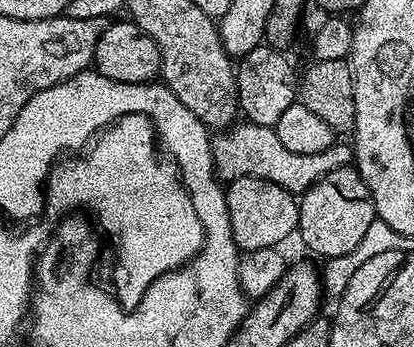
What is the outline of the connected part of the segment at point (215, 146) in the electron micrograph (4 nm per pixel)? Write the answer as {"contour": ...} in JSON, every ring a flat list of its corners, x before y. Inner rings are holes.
{"contour":[[249,122,229,125,211,139,210,145,219,181,229,182,236,178,255,176,276,182,276,186,295,194,306,192,316,182,320,182,320,178,332,174,332,170,347,167,354,158,353,147,342,142,328,146,328,150,320,150,320,154,295,154,288,150,288,146,284,146,284,142,280,142,273,128]]}

